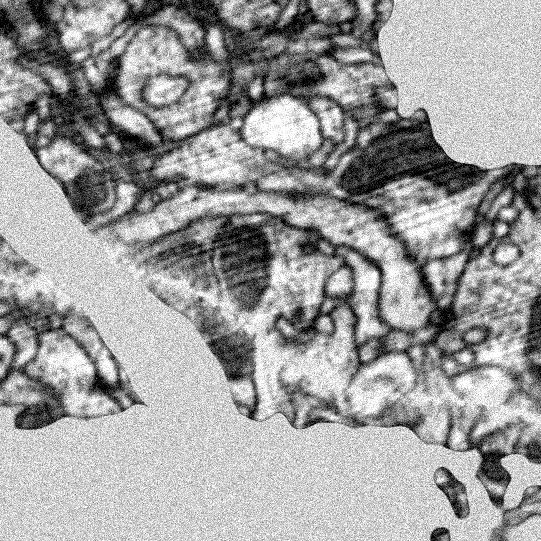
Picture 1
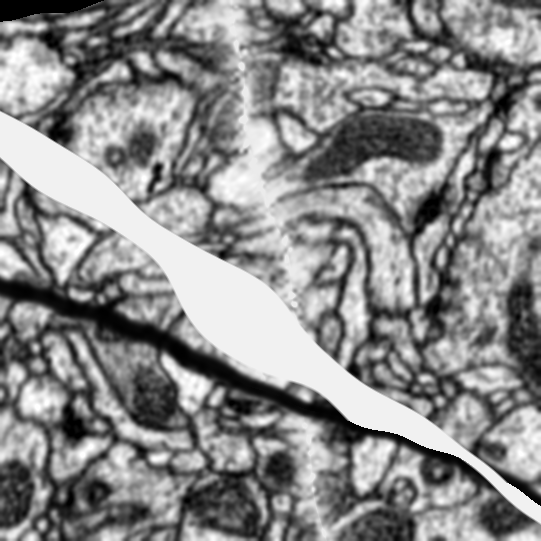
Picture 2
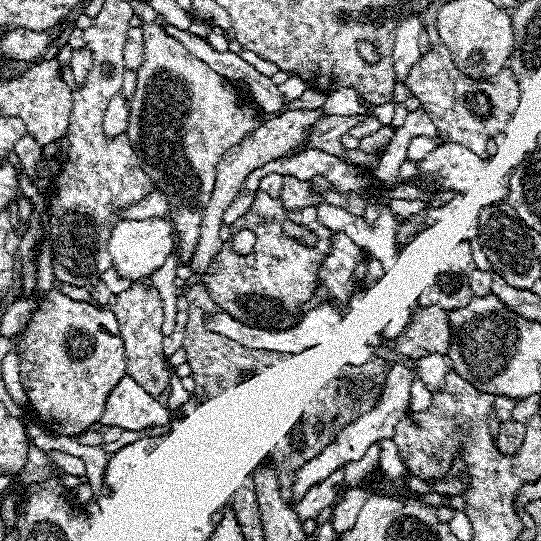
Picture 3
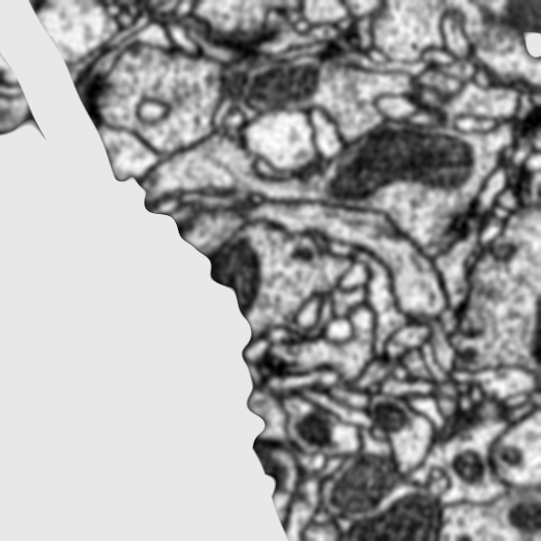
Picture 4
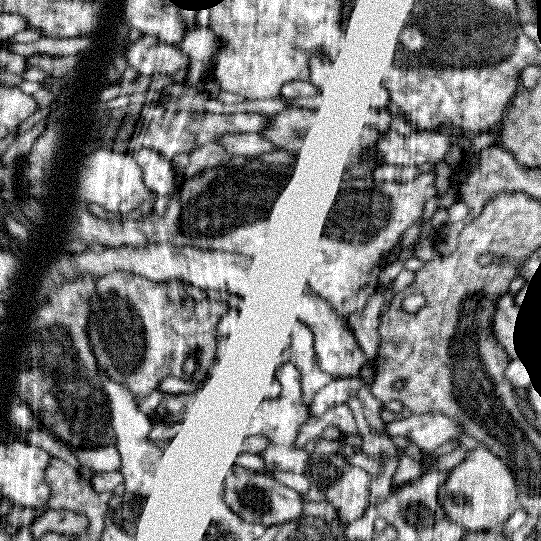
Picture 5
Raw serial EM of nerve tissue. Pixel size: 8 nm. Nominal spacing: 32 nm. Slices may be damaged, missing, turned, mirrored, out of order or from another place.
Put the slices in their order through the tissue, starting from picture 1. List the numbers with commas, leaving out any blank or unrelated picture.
1, 5, 4, 2, 3

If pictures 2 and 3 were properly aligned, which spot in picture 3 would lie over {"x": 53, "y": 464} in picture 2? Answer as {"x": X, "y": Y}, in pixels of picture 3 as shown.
{"x": 396, "y": 494}

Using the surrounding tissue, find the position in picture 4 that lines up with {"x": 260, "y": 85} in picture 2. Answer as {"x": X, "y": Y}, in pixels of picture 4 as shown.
{"x": 301, "y": 86}

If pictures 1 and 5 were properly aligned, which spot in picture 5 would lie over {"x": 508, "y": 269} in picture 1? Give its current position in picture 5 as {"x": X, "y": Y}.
{"x": 419, "y": 317}

